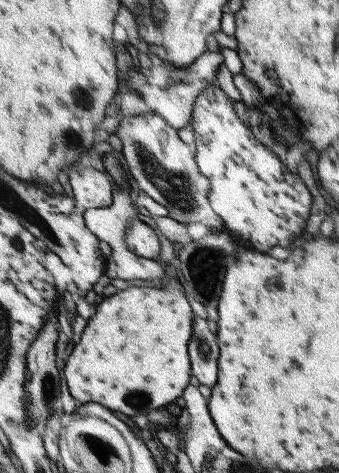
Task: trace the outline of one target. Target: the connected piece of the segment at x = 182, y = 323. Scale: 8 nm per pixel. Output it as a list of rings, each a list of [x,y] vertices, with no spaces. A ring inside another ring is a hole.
[[[171,270],[168,273],[168,279],[164,279],[167,285],[161,282],[159,291],[143,286],[131,287],[127,291],[115,293],[113,297],[107,297],[101,305],[97,305],[97,313],[89,319],[81,343],[75,345],[73,353],[67,359],[67,367],[63,371],[69,391],[79,403],[89,403],[89,401],[101,403],[113,411],[121,411],[133,417],[133,415],[145,415],[152,409],[166,407],[177,397],[182,397],[191,379],[187,345],[191,341],[193,313],[189,301],[185,299],[178,276]],[[149,297],[159,297],[159,301],[173,301],[173,303],[147,303]]]

